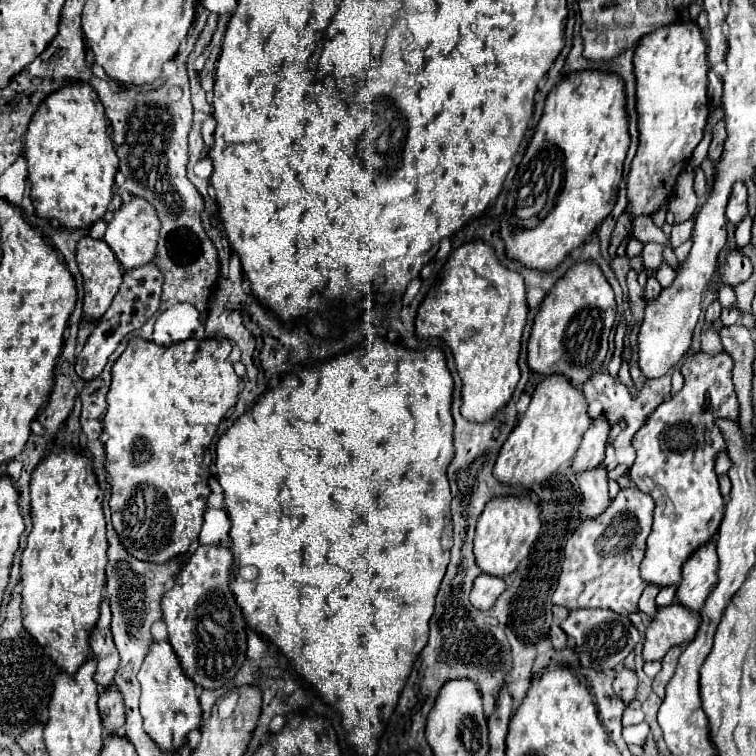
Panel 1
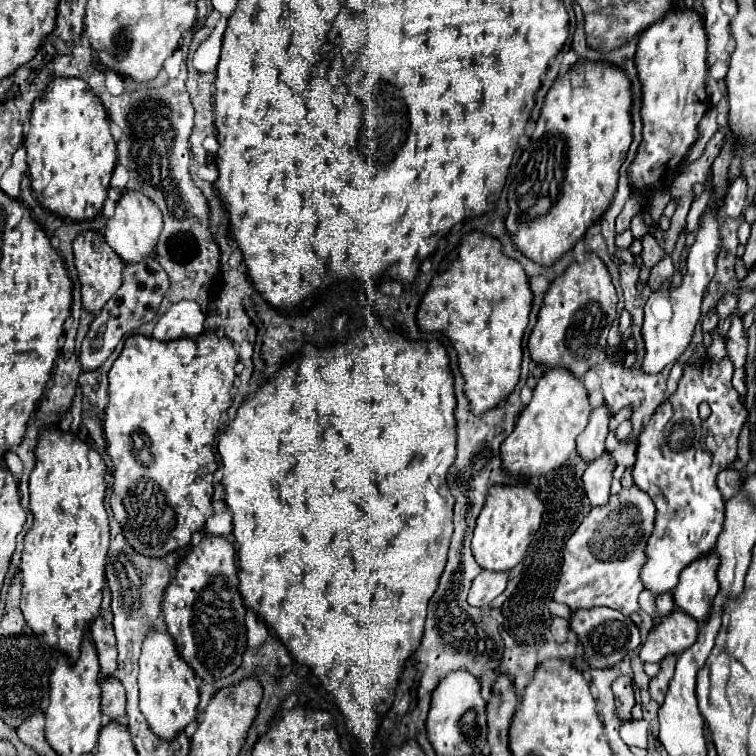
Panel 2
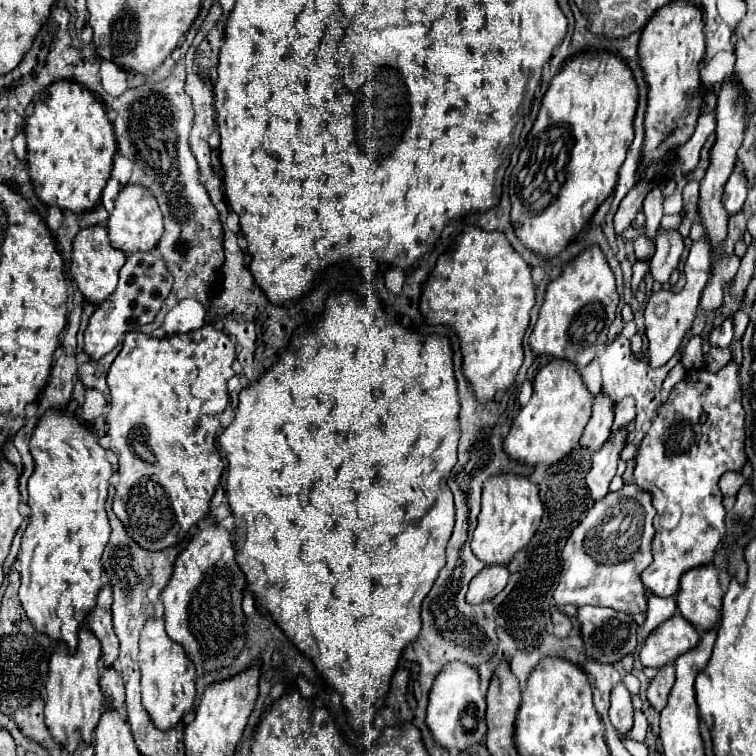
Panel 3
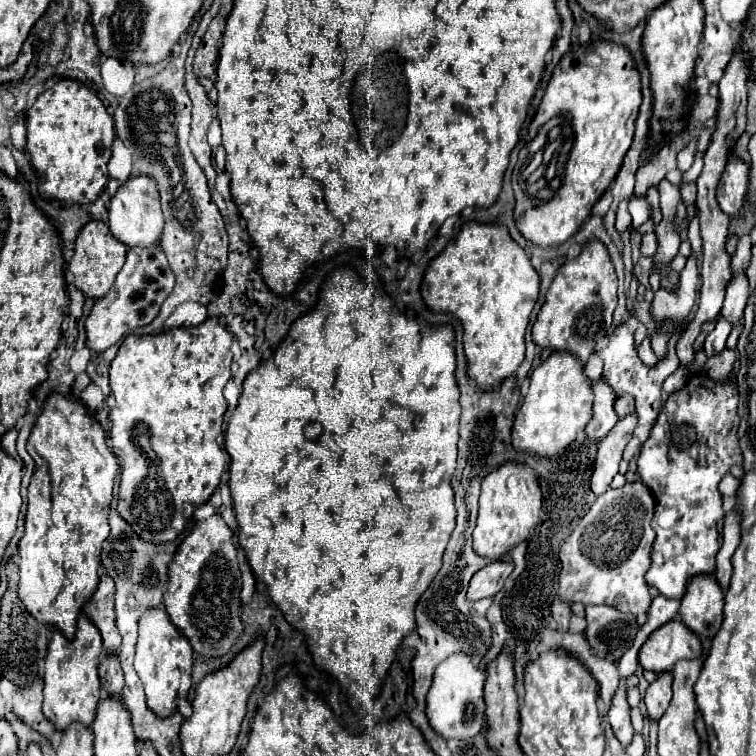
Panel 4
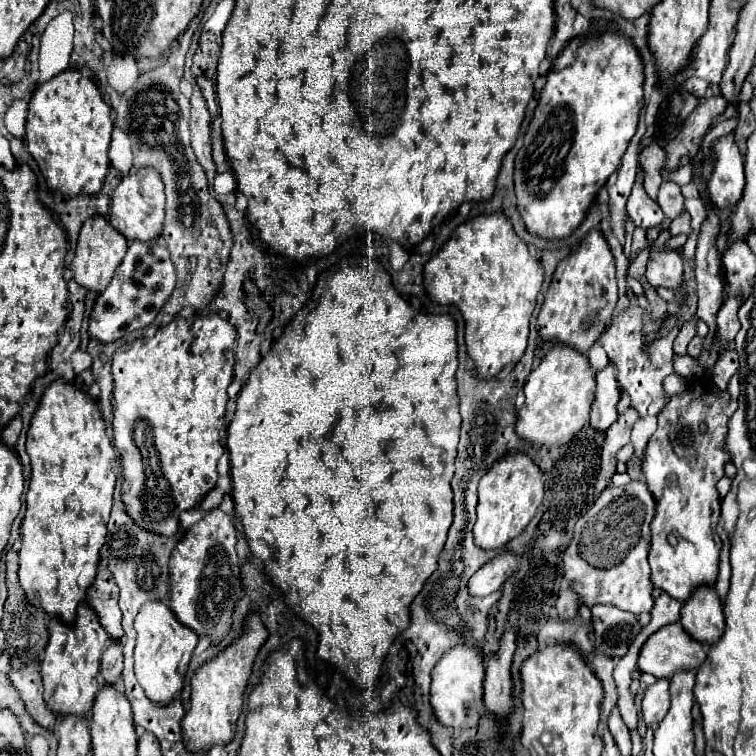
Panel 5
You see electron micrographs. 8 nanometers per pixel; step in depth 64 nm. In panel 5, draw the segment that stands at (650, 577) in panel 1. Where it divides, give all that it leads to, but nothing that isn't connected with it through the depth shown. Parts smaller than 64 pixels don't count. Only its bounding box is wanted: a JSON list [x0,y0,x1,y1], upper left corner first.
[642,382,736,602]

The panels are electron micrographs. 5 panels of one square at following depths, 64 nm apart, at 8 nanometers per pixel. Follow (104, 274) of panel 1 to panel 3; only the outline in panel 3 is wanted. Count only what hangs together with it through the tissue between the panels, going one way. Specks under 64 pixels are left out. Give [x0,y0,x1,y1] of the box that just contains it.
[70,224,126,304]

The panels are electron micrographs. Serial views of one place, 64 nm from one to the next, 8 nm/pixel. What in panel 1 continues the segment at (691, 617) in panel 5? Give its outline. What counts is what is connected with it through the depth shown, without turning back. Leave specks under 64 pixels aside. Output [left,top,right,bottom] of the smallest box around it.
[676,544,718,612]

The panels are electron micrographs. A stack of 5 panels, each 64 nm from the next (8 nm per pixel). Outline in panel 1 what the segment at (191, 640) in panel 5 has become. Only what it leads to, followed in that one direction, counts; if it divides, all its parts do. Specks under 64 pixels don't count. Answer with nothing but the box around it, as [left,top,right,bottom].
[138,640,202,750]

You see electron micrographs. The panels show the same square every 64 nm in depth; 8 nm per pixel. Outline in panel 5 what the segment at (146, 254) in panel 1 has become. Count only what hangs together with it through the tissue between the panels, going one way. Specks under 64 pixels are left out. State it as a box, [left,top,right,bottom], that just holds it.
[110,168,166,240]

